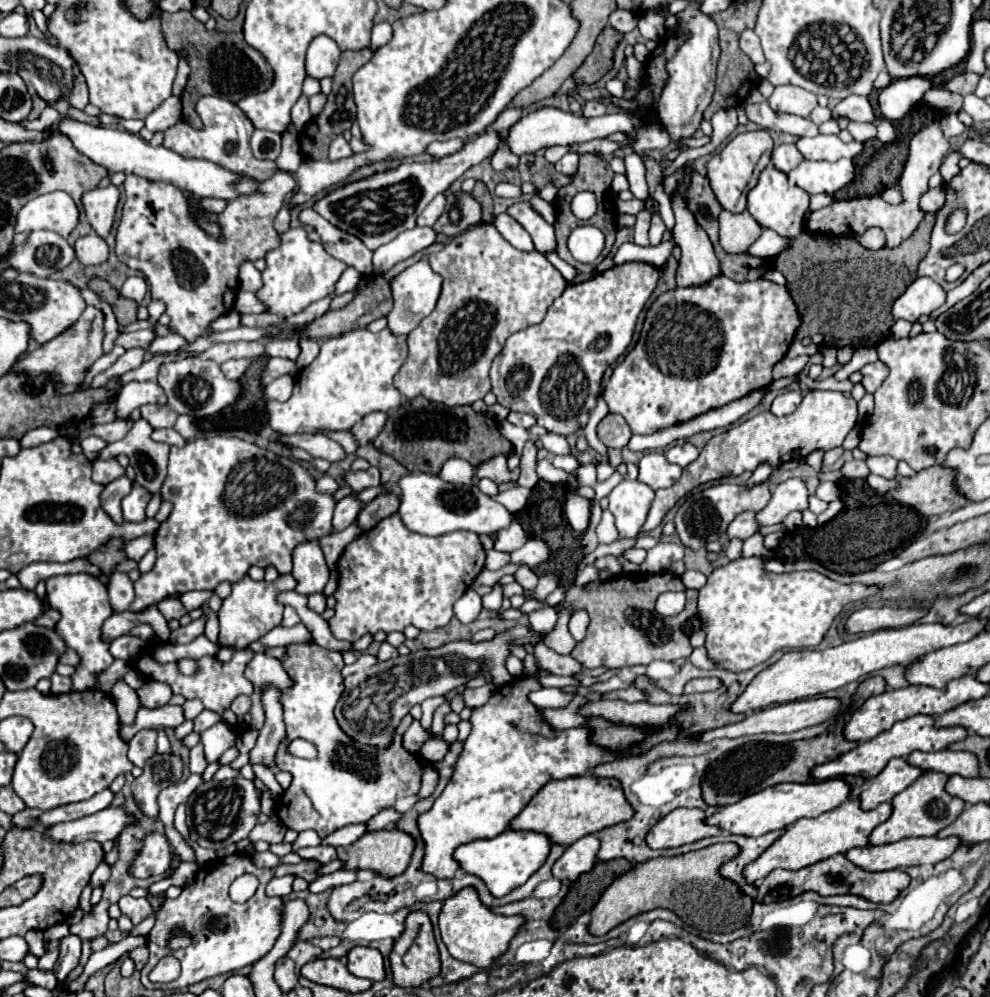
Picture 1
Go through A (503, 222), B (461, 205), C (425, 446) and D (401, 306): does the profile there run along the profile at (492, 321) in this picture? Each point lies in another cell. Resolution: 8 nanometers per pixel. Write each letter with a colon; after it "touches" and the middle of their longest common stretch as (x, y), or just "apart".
A: touches (509, 241)
B: touches (464, 231)
C: touches (437, 401)
D: touches (436, 299)

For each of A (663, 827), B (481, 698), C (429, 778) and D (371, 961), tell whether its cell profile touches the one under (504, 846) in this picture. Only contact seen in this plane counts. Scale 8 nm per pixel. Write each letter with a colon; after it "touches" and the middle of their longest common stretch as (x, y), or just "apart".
A: apart
B: apart
C: apart
D: apart

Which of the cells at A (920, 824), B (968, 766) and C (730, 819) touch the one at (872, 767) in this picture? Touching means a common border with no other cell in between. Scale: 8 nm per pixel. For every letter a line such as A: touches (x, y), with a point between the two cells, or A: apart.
A: apart
B: touches (926, 751)
C: touches (828, 779)

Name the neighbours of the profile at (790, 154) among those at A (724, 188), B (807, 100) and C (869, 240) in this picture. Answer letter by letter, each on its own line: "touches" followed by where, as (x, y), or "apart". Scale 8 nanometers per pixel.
A: touches (771, 154)
B: apart
C: apart

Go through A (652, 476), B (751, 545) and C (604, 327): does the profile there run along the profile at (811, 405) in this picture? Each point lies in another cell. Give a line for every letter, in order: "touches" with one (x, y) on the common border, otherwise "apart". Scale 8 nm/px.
A: touches (671, 485)
B: apart
C: apart

